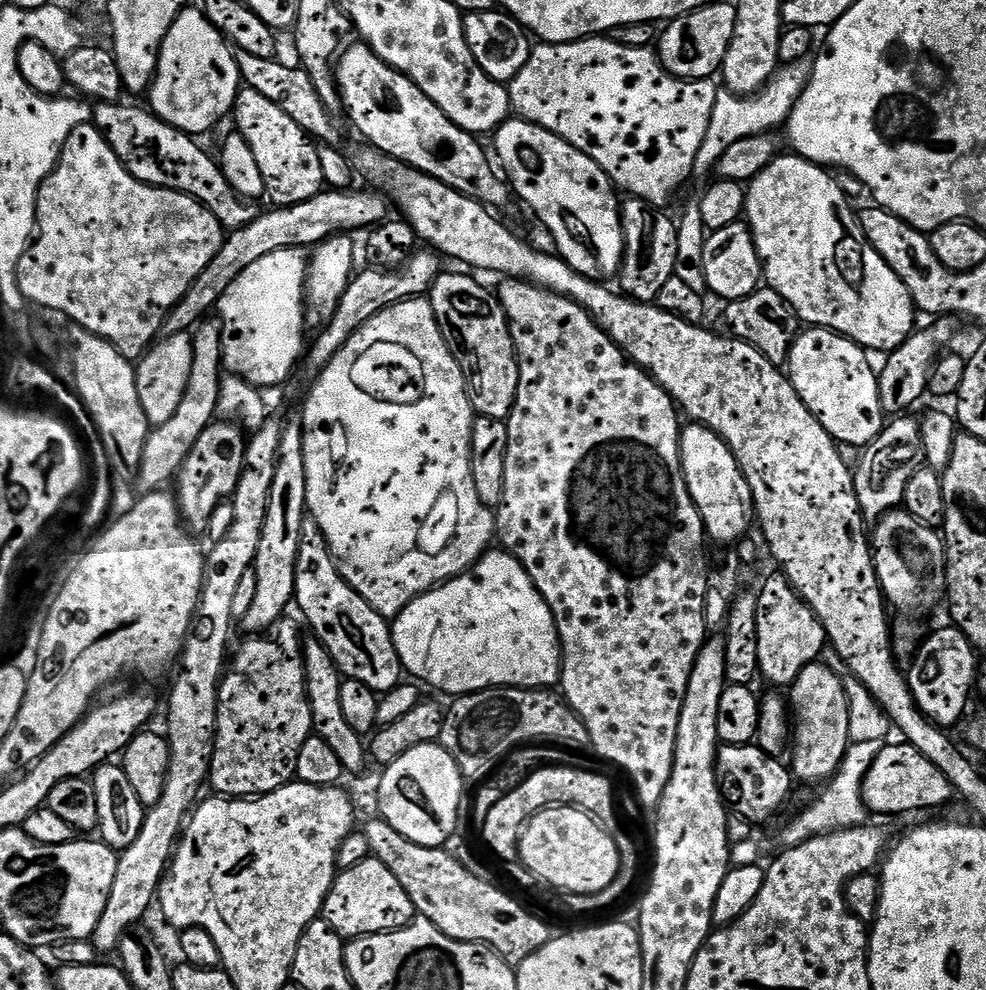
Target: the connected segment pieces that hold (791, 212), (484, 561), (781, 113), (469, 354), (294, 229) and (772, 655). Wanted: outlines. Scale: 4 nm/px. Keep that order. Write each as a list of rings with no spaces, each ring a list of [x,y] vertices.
[[[777,155],[766,170],[747,181],[744,197],[744,216],[756,242],[767,287],[773,288],[805,325],[830,328],[872,354],[893,352],[917,327],[918,309],[910,298],[910,290],[886,266],[882,254],[870,246],[857,209],[852,209],[853,201],[838,186],[835,175],[806,158],[787,155]]]
[[[489,550],[481,556],[476,567],[471,569],[470,574],[455,576],[452,580],[446,580],[438,584],[428,592],[423,592],[410,606],[406,606],[391,621],[394,649],[397,650],[398,658],[401,660],[403,671],[409,677],[415,678],[421,685],[429,684],[440,692],[445,692],[448,698],[465,696],[471,692],[481,692],[487,688],[542,688],[552,690],[559,685],[562,657],[560,655],[560,635],[554,622],[554,614],[550,606],[542,598],[540,591],[534,586],[530,574],[522,566],[522,562],[511,553],[503,550]]]
[[[802,59],[777,68],[776,73],[768,79],[768,83],[751,96],[737,96],[736,93],[727,90],[717,91],[710,126],[706,130],[706,138],[702,142],[702,147],[698,149],[698,158],[694,162],[693,177],[697,181],[699,179],[707,181],[709,179],[707,176],[713,175],[722,154],[726,154],[726,150],[730,150],[734,142],[742,142],[742,138],[751,136],[775,133],[775,128],[783,129],[810,77],[812,70],[809,61]]]
[[[448,270],[441,271],[438,279],[432,283],[430,293],[434,318],[438,318],[438,326],[454,358],[462,366],[464,377],[468,380],[468,396],[472,400],[472,409],[476,415],[507,421],[514,406],[514,398],[518,394],[518,362],[514,342],[499,295],[493,289],[491,292],[490,289],[483,288],[475,280],[477,277],[472,276],[463,276],[460,272],[448,272]]]
[[[325,190],[314,194],[314,198],[306,198],[306,202],[287,206],[269,207],[269,212],[261,211],[250,222],[241,228],[233,228],[225,235],[224,244],[210,258],[210,266],[194,278],[190,290],[172,309],[160,328],[160,336],[173,336],[179,332],[192,332],[209,315],[208,312],[217,307],[226,294],[230,282],[246,270],[258,258],[266,258],[266,254],[274,254],[274,250],[287,248],[307,249],[328,240],[332,236],[355,233],[355,228],[371,229],[381,223],[389,215],[390,200],[379,190]]]
[[[775,574],[756,592],[758,602],[758,666],[759,675],[772,684],[787,689],[806,670],[817,663],[826,652],[826,637],[820,620],[808,603],[792,589],[782,574]]]

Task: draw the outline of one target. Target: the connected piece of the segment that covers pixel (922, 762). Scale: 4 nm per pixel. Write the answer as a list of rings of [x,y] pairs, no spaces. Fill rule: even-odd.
[[[899,742],[881,747],[874,766],[864,779],[864,805],[869,813],[880,816],[900,816],[903,812],[916,812],[919,808],[940,808],[948,799],[953,799],[952,784],[913,744]]]

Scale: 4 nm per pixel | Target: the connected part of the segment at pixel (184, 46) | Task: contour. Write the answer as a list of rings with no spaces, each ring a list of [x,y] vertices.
[[[199,7],[183,8],[176,19],[174,38],[162,42],[158,70],[150,89],[151,111],[170,126],[200,138],[235,109],[241,87],[233,45],[205,18]]]

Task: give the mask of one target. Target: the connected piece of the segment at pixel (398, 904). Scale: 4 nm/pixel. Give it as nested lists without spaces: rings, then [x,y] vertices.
[[[374,858],[358,862],[358,866],[343,869],[332,883],[330,894],[324,903],[322,918],[345,941],[359,936],[393,932],[411,924],[417,910],[410,902],[410,894],[402,890],[402,882]]]

